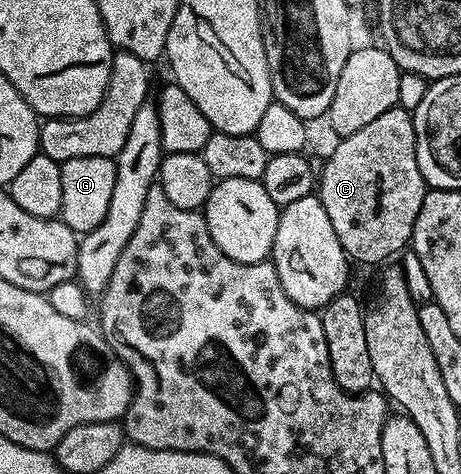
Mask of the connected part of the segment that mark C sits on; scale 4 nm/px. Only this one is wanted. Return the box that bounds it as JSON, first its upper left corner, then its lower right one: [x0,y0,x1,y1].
[319,107,427,266]

